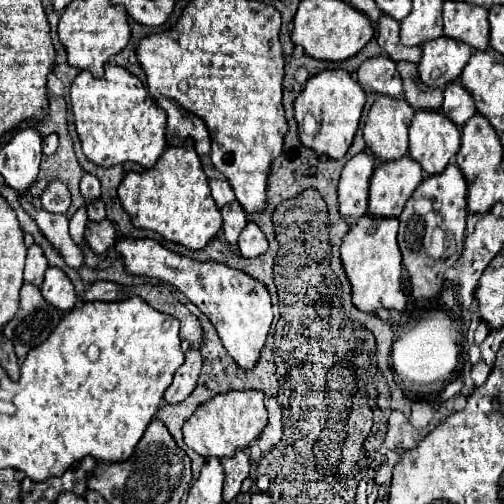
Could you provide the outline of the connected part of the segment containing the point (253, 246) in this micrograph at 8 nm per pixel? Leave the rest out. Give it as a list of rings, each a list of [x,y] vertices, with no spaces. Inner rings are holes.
[[[248,222],[244,226],[244,230],[240,232],[240,238],[238,238],[238,248],[240,248],[240,254],[244,258],[252,258],[252,256],[260,256],[268,250],[268,242],[262,234],[262,230],[254,224],[254,222]]]

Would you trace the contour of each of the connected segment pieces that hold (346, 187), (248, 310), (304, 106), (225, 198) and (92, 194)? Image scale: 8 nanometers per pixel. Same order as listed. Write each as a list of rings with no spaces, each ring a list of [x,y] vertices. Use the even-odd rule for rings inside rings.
[[[360,152],[342,168],[338,182],[338,202],[340,216],[362,218],[368,208],[368,182],[374,172],[374,156],[370,152]]]
[[[122,238],[116,242],[116,250],[122,256],[128,274],[150,276],[168,282],[176,290],[180,290],[192,304],[196,304],[208,316],[220,336],[222,346],[240,368],[250,370],[256,364],[272,326],[270,294],[258,280],[220,262],[200,262],[174,254],[150,238]]]
[[[324,70],[312,76],[294,102],[294,118],[298,122],[300,142],[306,148],[312,148],[316,154],[326,154],[332,160],[342,158],[352,146],[364,104],[364,90],[346,70]]]
[[[208,180],[208,186],[210,186],[210,192],[212,192],[212,198],[216,200],[218,208],[222,208],[224,204],[236,200],[234,198],[234,192],[232,192],[232,186],[226,182],[226,180]]]
[[[85,173],[80,182],[80,191],[86,202],[96,200],[101,197],[100,181],[95,176]]]

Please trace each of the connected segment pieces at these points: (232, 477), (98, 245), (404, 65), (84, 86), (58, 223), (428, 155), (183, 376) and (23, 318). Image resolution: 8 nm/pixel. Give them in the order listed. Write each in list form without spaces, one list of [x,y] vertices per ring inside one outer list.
[[[238,450],[232,458],[222,458],[220,462],[224,466],[224,492],[222,492],[222,498],[224,498],[224,502],[230,502],[240,492],[242,480],[248,478],[248,474],[250,474],[250,460],[242,450]]]
[[[108,218],[102,222],[90,222],[88,220],[86,230],[84,230],[84,240],[88,242],[88,246],[96,254],[102,254],[116,242],[116,228]]]
[[[398,62],[398,72],[404,82],[404,98],[416,110],[440,110],[442,90],[428,88],[418,80],[418,70],[410,62]]]
[[[108,62],[102,78],[94,78],[90,72],[82,70],[72,82],[70,104],[82,150],[86,158],[98,166],[134,162],[144,168],[152,168],[166,150],[164,110],[148,94],[148,88],[118,64]]]
[[[24,192],[20,196],[20,204],[22,208],[34,216],[34,220],[38,222],[40,230],[44,232],[44,236],[48,238],[48,242],[60,252],[60,256],[66,260],[68,266],[72,268],[80,268],[82,262],[84,262],[84,256],[82,256],[82,250],[78,248],[78,244],[70,238],[69,234],[69,220],[64,214],[55,214],[50,212],[38,212],[32,202],[30,202],[30,196],[28,192]]]
[[[416,112],[410,124],[408,156],[416,160],[428,176],[442,172],[460,144],[460,128],[442,112]]]
[[[188,348],[186,352],[186,360],[184,364],[178,368],[178,372],[174,372],[172,384],[168,386],[164,400],[170,404],[176,404],[180,400],[184,400],[186,396],[190,396],[190,392],[194,390],[196,382],[198,382],[198,374],[202,368],[202,356],[200,350],[196,348]]]
[[[24,284],[20,290],[20,308],[4,326],[4,336],[12,340],[18,360],[24,360],[32,348],[42,344],[58,326],[60,318],[62,312],[42,298],[40,288]]]

